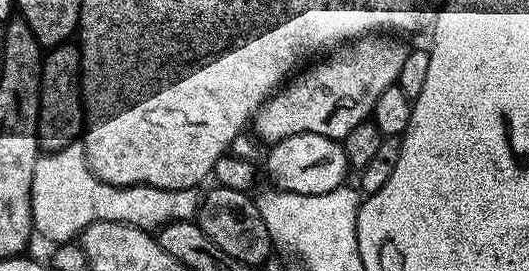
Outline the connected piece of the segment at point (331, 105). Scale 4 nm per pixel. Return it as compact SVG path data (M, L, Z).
M370 32L332 51L324 60L314 61L310 70L302 69L257 109L251 130L265 144L282 142L287 136L300 134L345 139L351 128L372 115L375 100L395 85L399 68L403 68L403 60L407 60L411 53L410 47L405 47L400 41L404 42L400 37L385 32Z

